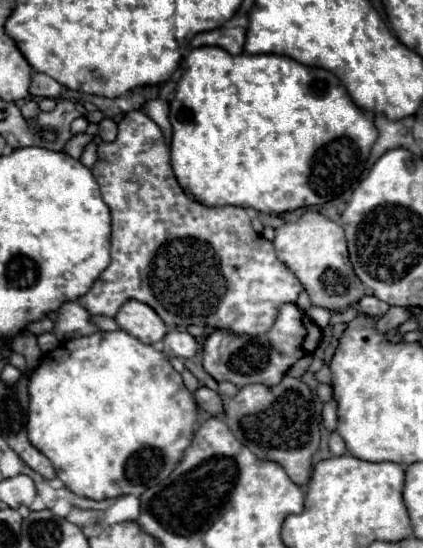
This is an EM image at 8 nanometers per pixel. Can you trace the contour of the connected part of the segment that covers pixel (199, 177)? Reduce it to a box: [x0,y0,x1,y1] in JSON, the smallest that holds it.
[170,47,378,215]

